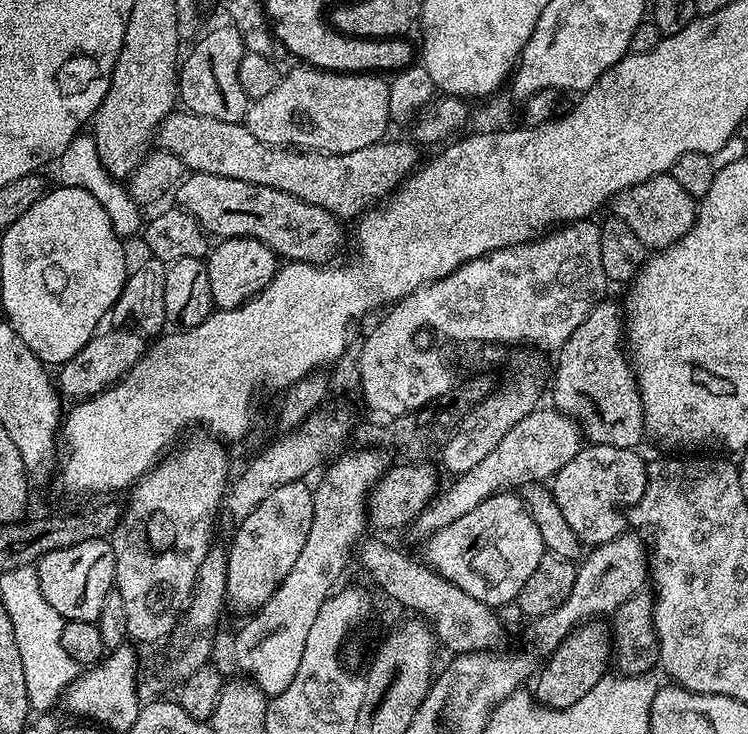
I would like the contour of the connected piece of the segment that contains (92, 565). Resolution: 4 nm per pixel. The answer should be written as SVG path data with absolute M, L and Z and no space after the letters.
M107 539L78 542L78 546L54 550L43 556L35 569L46 602L65 621L96 622L98 614L102 614L102 602L106 602L106 594L113 592L116 582L114 550Z

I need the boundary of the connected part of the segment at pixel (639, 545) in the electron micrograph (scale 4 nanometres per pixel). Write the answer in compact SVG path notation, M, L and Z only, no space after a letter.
M626 530L610 542L595 545L589 551L592 553L589 556L587 553L579 561L570 598L566 598L562 606L550 610L550 614L535 617L529 623L532 625L524 632L525 642L540 655L540 658L549 656L578 625L607 617L615 612L618 606L622 606L622 602L636 595L649 583L650 552L645 541L643 544L639 538L641 539L635 531Z

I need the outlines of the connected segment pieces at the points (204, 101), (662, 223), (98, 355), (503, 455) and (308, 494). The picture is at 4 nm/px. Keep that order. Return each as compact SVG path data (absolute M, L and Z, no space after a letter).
M224 23L206 33L185 55L180 67L179 101L192 113L219 121L241 123L251 104L242 84L238 82L238 67L244 57L243 38L231 23Z
M670 174L651 176L646 182L638 182L638 186L630 186L622 190L610 201L611 215L617 220L626 222L634 235L643 242L645 249L663 250L676 244L692 229L698 211L697 201Z
M135 330L111 331L101 331L92 336L90 342L86 342L86 346L82 346L78 354L74 354L74 358L59 365L58 391L61 397L68 399L69 396L69 401L79 402L87 400L89 396L97 396L99 392L105 392L107 388L117 384L143 358L146 340L141 333Z
M539 408L518 422L510 433L482 460L474 470L466 470L466 474L456 476L448 489L437 495L426 510L413 520L410 532L419 538L433 536L442 526L450 526L462 514L470 514L478 502L496 495L497 492L507 492L525 484L551 481L562 466L570 462L582 447L582 433L579 427L566 415L554 408Z
M297 482L278 486L274 494L262 498L255 510L235 525L232 545L226 548L226 600L243 614L259 610L272 597L286 574L290 574L290 566L294 566L298 554L302 554L302 546L306 546L306 534L310 534L314 514L313 489L306 485Z

